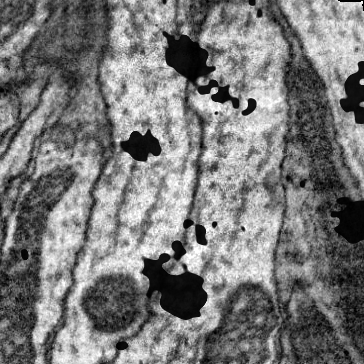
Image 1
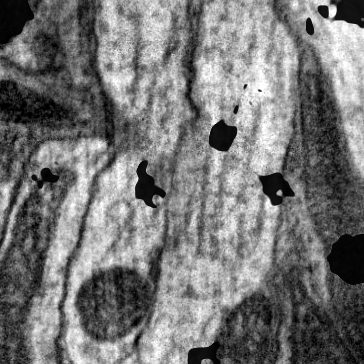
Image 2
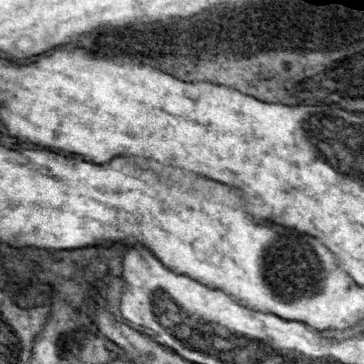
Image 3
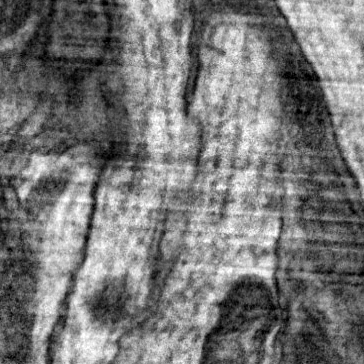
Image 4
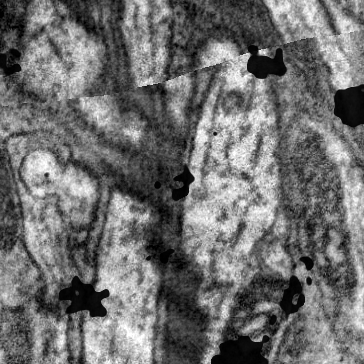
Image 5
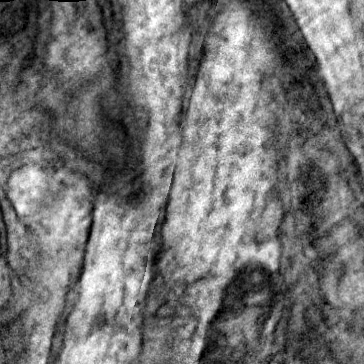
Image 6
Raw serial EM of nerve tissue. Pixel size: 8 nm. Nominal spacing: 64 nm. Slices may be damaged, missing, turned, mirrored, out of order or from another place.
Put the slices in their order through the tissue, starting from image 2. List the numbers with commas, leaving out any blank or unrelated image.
2, 3, 1, 4, 6, 5

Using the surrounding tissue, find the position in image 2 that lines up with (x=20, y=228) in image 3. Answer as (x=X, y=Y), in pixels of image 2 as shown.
(x=112, y=29)

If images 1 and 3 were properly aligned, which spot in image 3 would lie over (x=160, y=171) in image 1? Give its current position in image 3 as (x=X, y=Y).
(x=168, y=202)

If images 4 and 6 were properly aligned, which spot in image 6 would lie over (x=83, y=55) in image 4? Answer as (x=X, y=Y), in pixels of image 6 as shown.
(x=81, y=69)

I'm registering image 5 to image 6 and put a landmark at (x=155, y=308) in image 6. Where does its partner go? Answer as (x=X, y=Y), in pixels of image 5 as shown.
(x=167, y=318)

